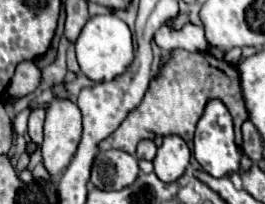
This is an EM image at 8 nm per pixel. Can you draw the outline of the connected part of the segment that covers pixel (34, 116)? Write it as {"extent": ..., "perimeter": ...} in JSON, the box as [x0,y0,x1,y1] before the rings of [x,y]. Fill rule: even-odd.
{"extent":[28,110,46,144],"perimeter":[[[34,110],[30,114],[30,120],[28,120],[28,134],[32,138],[34,144],[42,144],[42,126],[44,126],[44,118],[46,118],[46,112],[44,110]]]}

